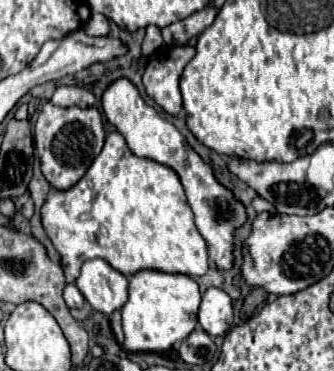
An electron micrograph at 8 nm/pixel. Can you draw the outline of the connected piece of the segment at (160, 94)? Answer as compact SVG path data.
M194 47L162 49L148 59L142 75L144 89L168 115L178 115L182 109L182 95L178 87L180 73L194 57Z

